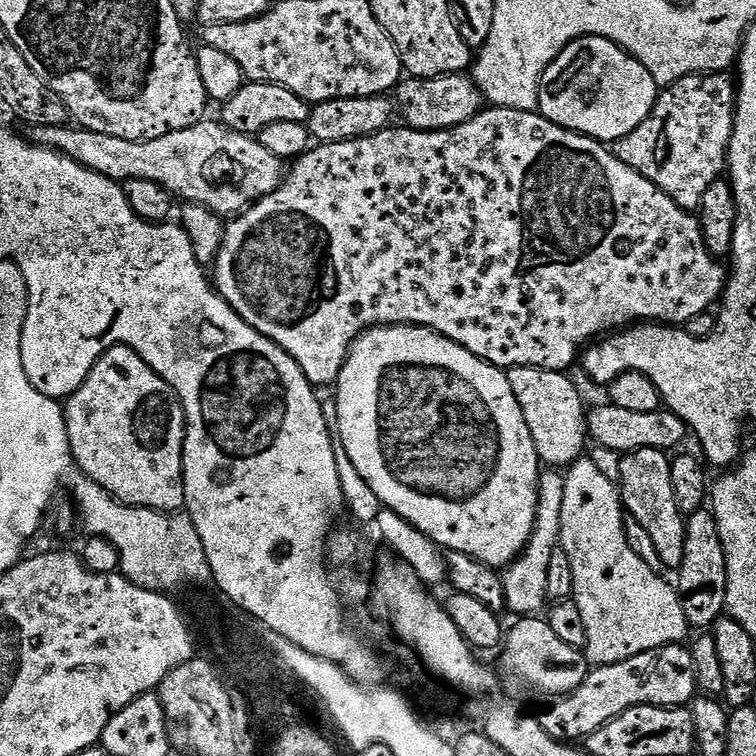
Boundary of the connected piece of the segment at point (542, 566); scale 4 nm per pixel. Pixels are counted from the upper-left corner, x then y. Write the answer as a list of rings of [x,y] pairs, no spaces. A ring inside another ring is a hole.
[[[546,470],[539,480],[539,505],[536,508],[535,528],[518,559],[503,573],[505,609],[517,617],[539,615],[547,605],[547,571],[551,555],[560,545],[562,503],[565,498],[565,475],[556,470]],[[541,610],[541,612],[539,612]]]

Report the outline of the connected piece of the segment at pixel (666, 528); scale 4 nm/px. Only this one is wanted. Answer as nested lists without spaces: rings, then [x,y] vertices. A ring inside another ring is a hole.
[[[643,448],[627,453],[621,460],[624,461],[620,464],[618,487],[627,515],[636,518],[650,534],[651,541],[658,550],[658,558],[664,563],[665,569],[680,569],[682,558],[686,554],[686,517],[674,502],[674,486],[670,482],[672,462],[669,453]]]

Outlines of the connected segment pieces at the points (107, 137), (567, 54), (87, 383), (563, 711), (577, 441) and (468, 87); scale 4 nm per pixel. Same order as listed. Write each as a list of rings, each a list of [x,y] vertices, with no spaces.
[[[205,118],[192,128],[171,132],[153,140],[114,138],[114,134],[98,134],[79,126],[40,126],[35,129],[34,140],[45,148],[63,152],[71,160],[77,160],[82,166],[111,180],[123,182],[134,178],[146,178],[146,182],[158,182],[166,191],[172,193],[173,197],[180,199],[181,196],[181,201],[201,204],[222,217],[235,218],[257,200],[269,196],[275,188],[279,188],[281,180],[286,175],[286,168],[279,158],[270,154],[270,150],[266,150],[266,146],[260,144],[259,139],[243,136],[240,132],[227,128],[223,122],[213,120]]]
[[[583,36],[566,45],[562,54],[558,54],[558,58],[554,58],[554,62],[550,62],[550,66],[542,74],[538,111],[550,122],[572,132],[581,132],[591,140],[615,142],[626,138],[626,134],[642,126],[642,122],[656,105],[657,95],[658,85],[654,82],[650,70],[642,66],[642,62],[635,60],[613,40],[601,36]]]
[[[119,344],[106,350],[63,409],[72,458],[83,475],[133,508],[174,513],[184,508],[184,407],[176,391],[133,348]]]
[[[664,644],[661,648],[646,650],[626,658],[622,662],[602,664],[593,667],[582,686],[551,701],[552,704],[538,719],[542,730],[550,738],[565,742],[582,742],[594,730],[606,726],[618,714],[639,704],[649,704],[659,708],[682,708],[691,705],[698,696],[696,671],[691,647],[679,644]]]
[[[541,368],[507,369],[510,390],[522,406],[522,418],[530,426],[541,461],[556,470],[564,470],[585,455],[586,407],[578,389],[572,385],[571,375]]]
[[[468,74],[401,79],[394,89],[394,100],[398,105],[399,115],[400,112],[404,115],[403,123],[423,132],[453,128],[474,118],[482,110],[480,89]]]

